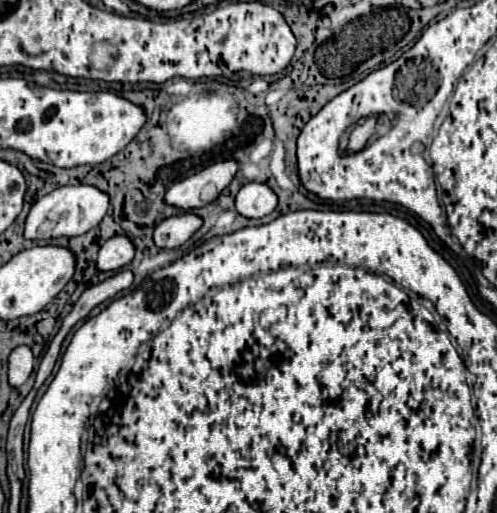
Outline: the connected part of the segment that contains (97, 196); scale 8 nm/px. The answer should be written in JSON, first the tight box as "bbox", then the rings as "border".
{"bbox":[24,185,110,239],"border":[[[94,185],[58,187],[32,205],[32,209],[26,217],[24,237],[26,239],[50,239],[50,237],[82,235],[100,225],[108,207],[110,207],[110,195],[106,191],[100,191]]]}

